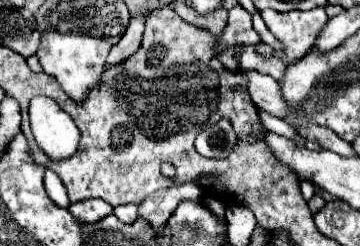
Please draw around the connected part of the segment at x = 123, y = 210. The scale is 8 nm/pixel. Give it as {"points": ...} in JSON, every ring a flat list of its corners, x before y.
{"points":[[120,205,120,207,114,209,114,213,118,215,118,219,122,223,132,223,138,215,138,205]]}

